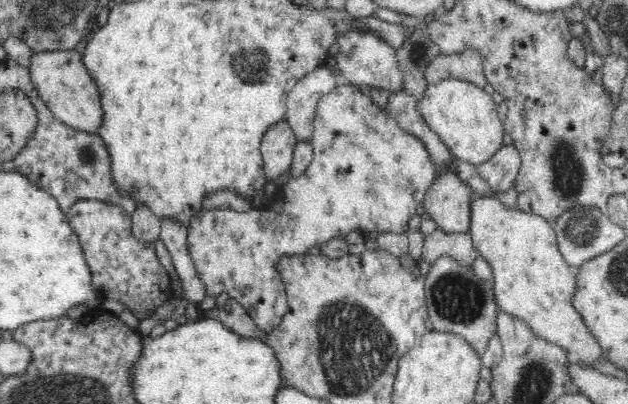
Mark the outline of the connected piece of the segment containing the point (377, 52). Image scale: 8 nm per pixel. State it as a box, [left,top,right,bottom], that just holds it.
[332,29,403,93]

